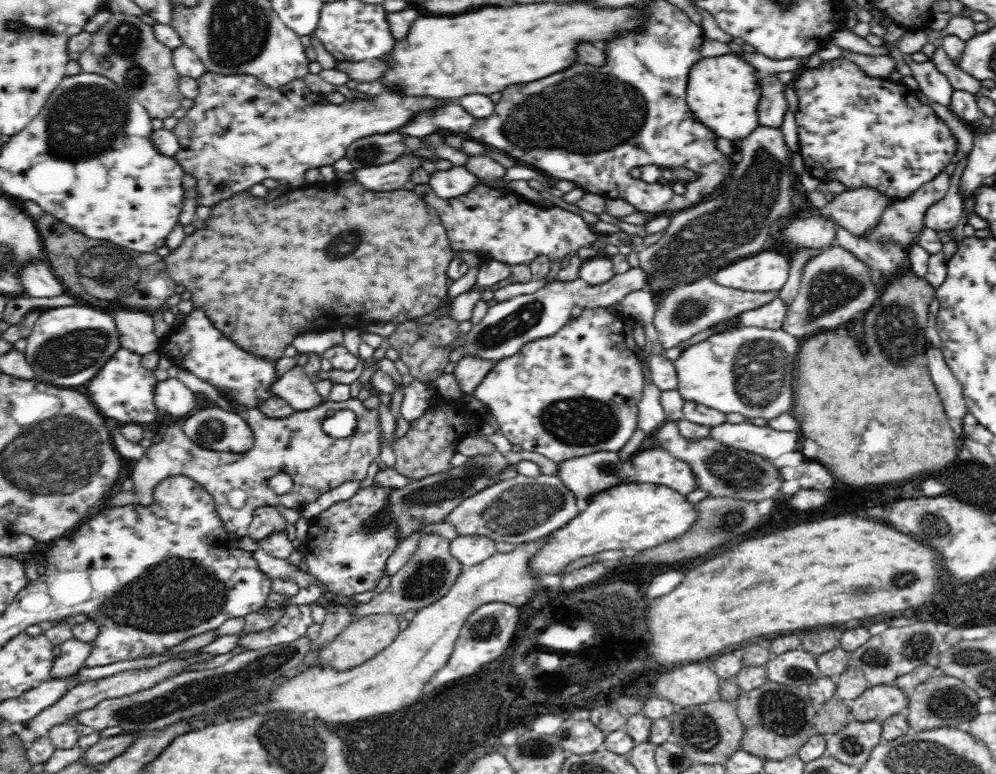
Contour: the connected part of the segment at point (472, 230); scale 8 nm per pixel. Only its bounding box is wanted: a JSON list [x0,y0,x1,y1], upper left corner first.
[413,183,600,266]

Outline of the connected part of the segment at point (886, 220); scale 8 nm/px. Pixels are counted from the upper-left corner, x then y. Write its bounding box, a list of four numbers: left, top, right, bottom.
[866,172,951,244]

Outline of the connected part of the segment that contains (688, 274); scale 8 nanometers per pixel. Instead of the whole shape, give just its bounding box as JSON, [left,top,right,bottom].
[634,126,796,294]

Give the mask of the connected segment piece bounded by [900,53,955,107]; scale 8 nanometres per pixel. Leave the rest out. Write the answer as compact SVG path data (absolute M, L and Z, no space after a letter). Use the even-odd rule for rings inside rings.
M901 54L902 59L912 69L916 82L919 84L919 91L927 96L928 99L949 106L951 103L952 93L955 91L948 77L939 72L931 62L919 64L912 60L912 56Z

